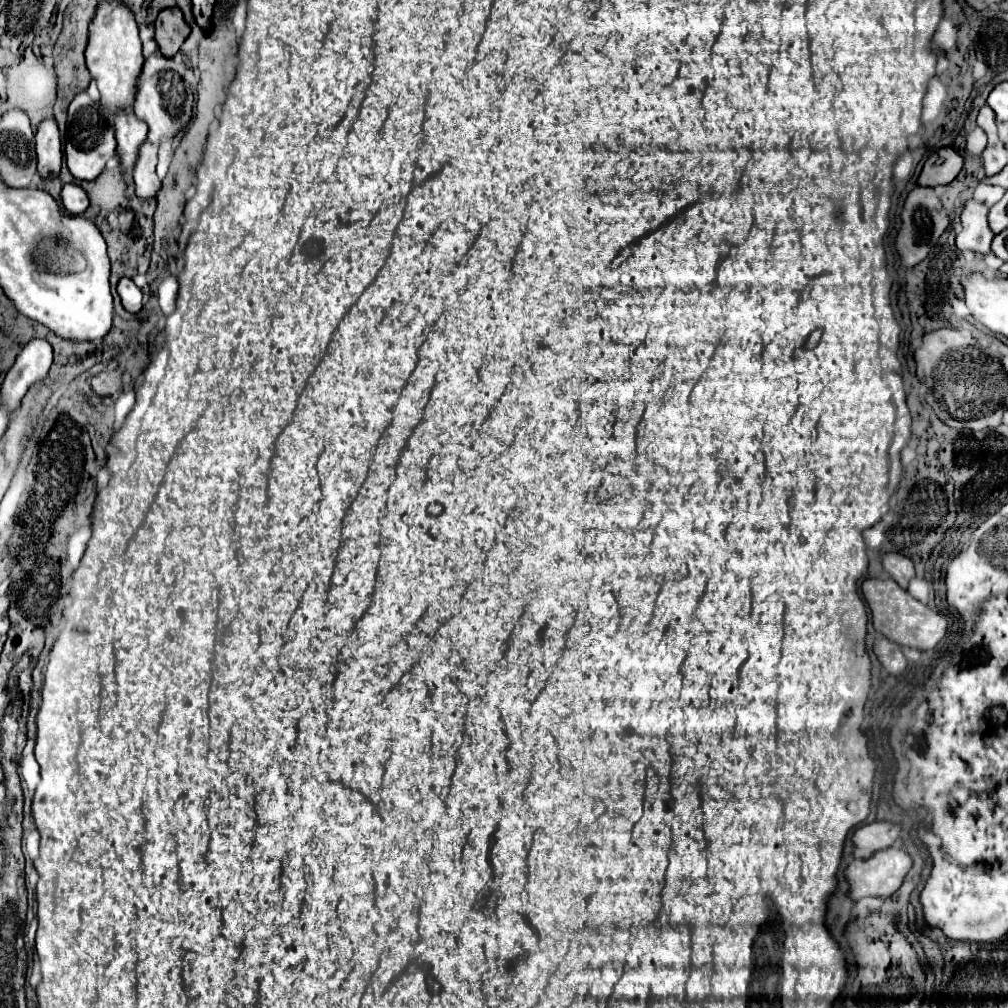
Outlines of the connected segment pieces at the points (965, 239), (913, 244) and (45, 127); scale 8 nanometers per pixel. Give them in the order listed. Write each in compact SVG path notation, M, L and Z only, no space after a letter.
M967 201L963 215L961 215L963 231L957 235L957 249L959 251L973 251L977 255L989 255L991 253L991 241L993 233L987 225L987 207L977 201Z
M915 187L907 195L901 219L903 219L903 225L901 225L899 233L897 233L897 249L899 249L901 257L903 257L905 267L915 267L917 263L921 263L927 257L929 249L937 245L939 237L951 225L949 215L947 215L941 199L935 195L935 191L931 187Z
M43 119L37 127L35 133L35 149L37 149L37 171L43 179L53 177L59 173L61 169L61 161L63 161L63 151L61 151L61 139L59 139L59 127L57 121L51 119Z

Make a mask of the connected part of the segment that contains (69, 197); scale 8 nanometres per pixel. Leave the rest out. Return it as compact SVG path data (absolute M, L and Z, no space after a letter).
M73 183L63 185L61 199L63 199L63 207L65 207L67 213L71 213L71 215L81 215L81 213L89 207L89 197L87 197L87 193L85 193L79 185L73 185Z

